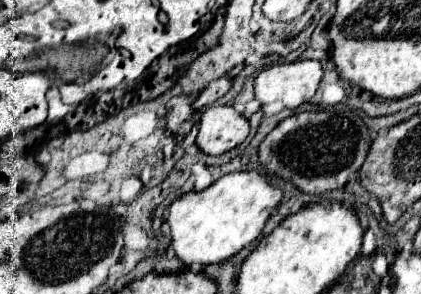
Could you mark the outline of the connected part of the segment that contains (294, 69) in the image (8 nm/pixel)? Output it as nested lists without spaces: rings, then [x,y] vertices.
[[[316,60],[276,64],[254,78],[254,94],[262,106],[284,102],[286,108],[298,108],[314,96],[320,78],[322,68]]]

